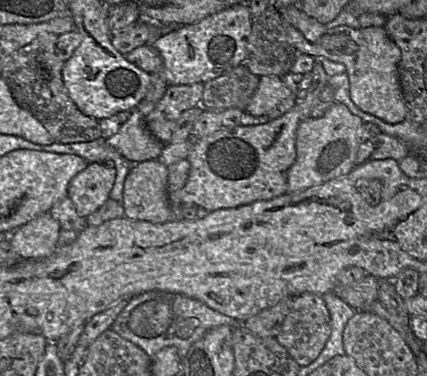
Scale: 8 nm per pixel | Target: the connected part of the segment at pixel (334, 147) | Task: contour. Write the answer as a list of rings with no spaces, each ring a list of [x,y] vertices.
[[[339,102],[319,118],[302,121],[296,132],[296,160],[287,171],[287,192],[293,193],[348,174],[356,166],[363,121]]]

